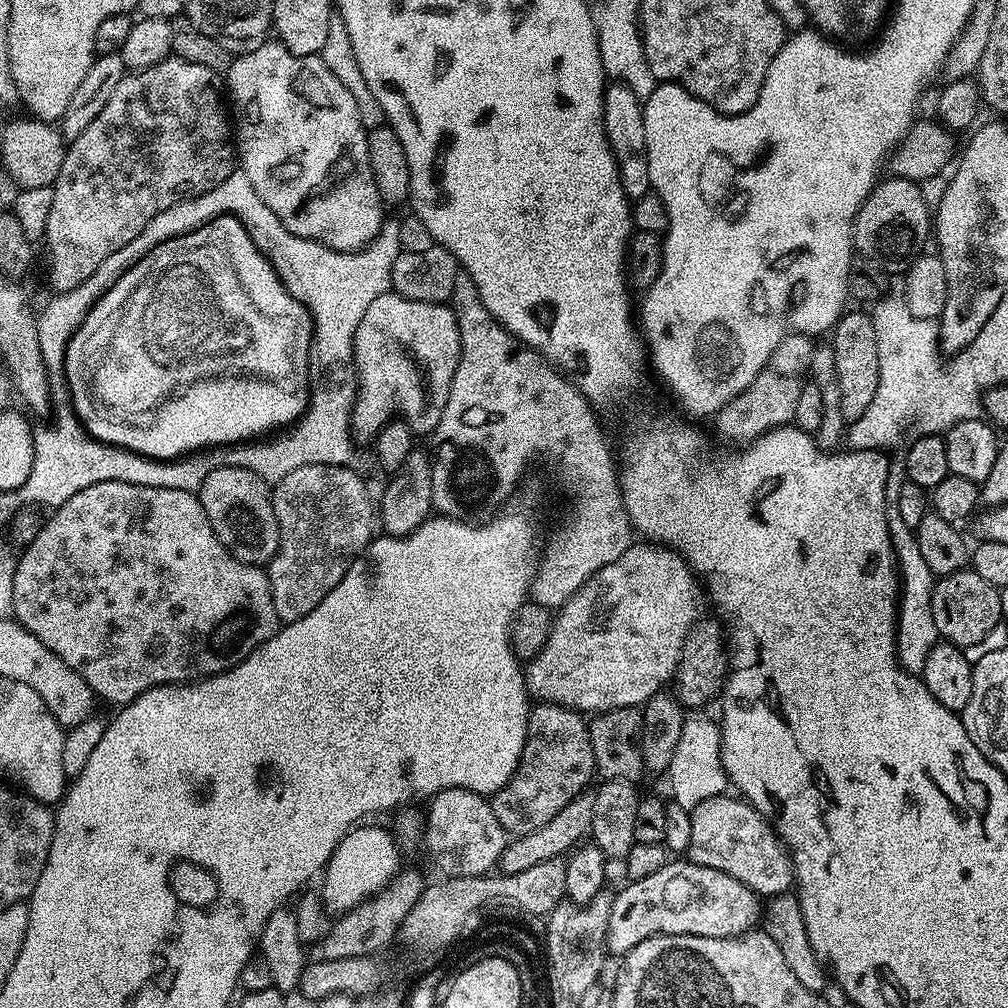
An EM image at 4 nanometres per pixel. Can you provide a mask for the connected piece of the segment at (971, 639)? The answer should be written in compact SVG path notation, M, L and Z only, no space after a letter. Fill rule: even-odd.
M971 570L955 572L935 581L933 612L938 636L947 643L965 650L971 650L975 644L982 643L999 626L1000 619L1005 615L1000 589L990 586L986 578L981 578L978 573Z

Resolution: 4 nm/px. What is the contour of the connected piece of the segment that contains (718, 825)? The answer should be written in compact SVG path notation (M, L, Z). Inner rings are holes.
M731 795L706 798L706 802L691 809L687 855L696 864L722 870L722 874L730 874L730 878L738 878L738 882L752 888L761 898L771 898L789 891L794 884L792 855L780 841L773 821L747 800Z

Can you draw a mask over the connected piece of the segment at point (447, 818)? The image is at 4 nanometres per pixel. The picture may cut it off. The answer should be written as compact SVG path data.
M447 788L431 797L429 804L432 805L428 812L426 808L422 844L428 847L433 862L445 877L483 876L499 865L510 836L502 822L494 818L494 810L485 797L462 788Z

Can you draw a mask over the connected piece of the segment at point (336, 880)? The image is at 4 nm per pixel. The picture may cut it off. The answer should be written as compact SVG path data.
M372 822L347 832L342 842L338 842L322 873L322 899L325 909L332 914L343 914L373 896L375 892L381 892L401 867L400 852L396 847L398 841L395 835L389 829L387 832L384 828L375 828Z

